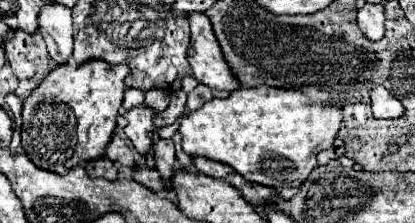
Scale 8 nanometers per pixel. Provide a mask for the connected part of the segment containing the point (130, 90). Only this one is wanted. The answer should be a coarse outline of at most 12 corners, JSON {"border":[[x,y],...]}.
{"border":[[135,87],[125,89],[123,109],[141,105],[145,99],[143,91]]}

